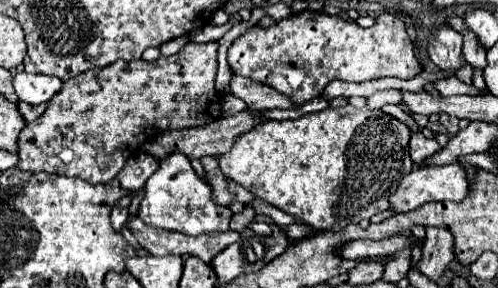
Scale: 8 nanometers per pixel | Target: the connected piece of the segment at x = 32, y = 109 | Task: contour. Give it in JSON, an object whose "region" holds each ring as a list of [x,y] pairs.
{"region":[[[18,103],[18,107],[20,107],[22,117],[24,117],[28,123],[34,121],[34,119],[38,119],[38,117],[44,113],[44,109],[46,109],[46,105],[28,105],[28,103]]]}

